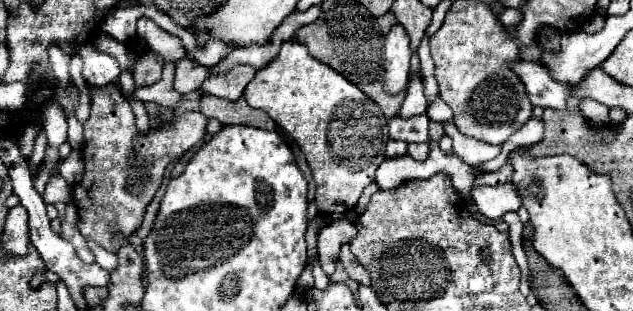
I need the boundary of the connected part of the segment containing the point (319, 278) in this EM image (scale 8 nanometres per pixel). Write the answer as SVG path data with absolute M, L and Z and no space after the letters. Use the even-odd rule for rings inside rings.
M318 256L314 258L314 264L312 264L312 274L314 274L314 286L318 288L318 290L324 290L326 286L328 286L328 282L330 282L330 278L322 272L322 268L318 266Z

